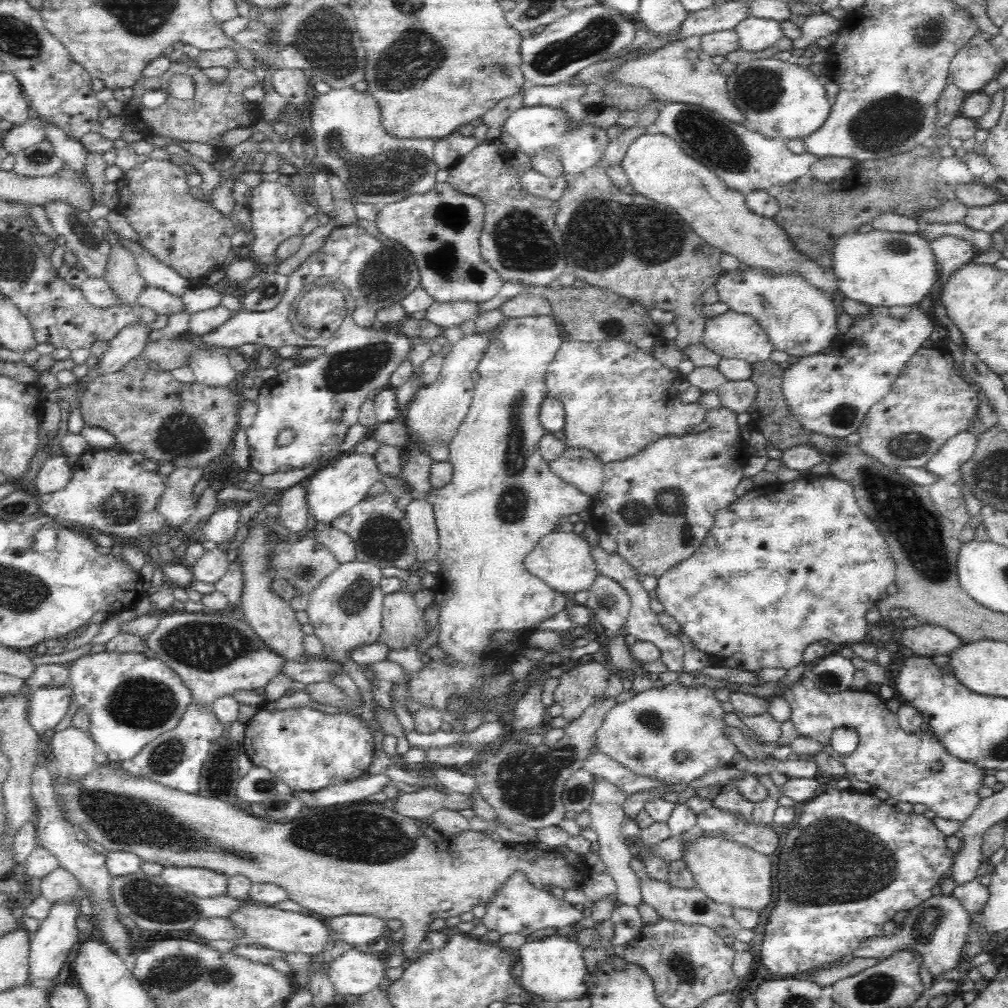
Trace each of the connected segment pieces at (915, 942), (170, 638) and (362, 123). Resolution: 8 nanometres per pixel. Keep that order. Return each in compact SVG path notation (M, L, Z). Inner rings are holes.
M932 895L916 908L907 911L907 917L892 934L862 942L858 949L852 952L852 959L869 957L880 960L900 950L908 950L910 953L918 951L922 956L921 965L926 967L934 982L938 982L952 970L961 968L962 952L965 952L963 947L970 932L969 927L970 917L956 897Z
M229 611L165 615L144 643L182 679L198 709L212 708L217 698L233 696L236 690L264 689L278 674L286 675L283 668L288 660L270 650L248 623L234 619Z
M354 87L336 88L324 94L318 94L312 105L311 136L316 147L312 159L321 163L335 174L346 187L354 202L373 204L383 209L387 204L397 203L412 195L425 194L436 184L437 164L434 162L436 139L412 140L396 138L382 127L382 112L378 101L366 90L358 91Z

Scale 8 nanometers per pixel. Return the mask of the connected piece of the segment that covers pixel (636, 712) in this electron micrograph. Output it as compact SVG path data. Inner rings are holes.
M672 682L659 688L649 688L636 693L633 698L618 703L610 712L607 712L600 728L596 730L594 750L604 753L610 759L622 764L632 773L648 777L662 784L690 784L702 778L710 770L720 766L730 766L737 747L729 740L726 730L728 727L724 716L727 712L716 698L714 690L705 685L693 684L685 686L682 683ZM676 752L686 752L686 758L679 762Z

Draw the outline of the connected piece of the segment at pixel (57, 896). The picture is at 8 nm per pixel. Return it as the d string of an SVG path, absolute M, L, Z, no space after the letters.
M62 867L41 878L41 895L52 904L71 903L82 897L82 890L74 875Z

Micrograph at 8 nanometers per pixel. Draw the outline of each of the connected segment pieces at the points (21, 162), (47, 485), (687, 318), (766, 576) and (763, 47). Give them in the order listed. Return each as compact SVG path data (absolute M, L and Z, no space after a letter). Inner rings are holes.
M40 141L15 156L13 171L20 176L54 176L64 168L62 159L53 151L50 141Z
M66 456L50 457L36 475L35 483L38 494L50 495L65 488L72 480L73 470Z
M636 125L626 129L607 144L602 158L594 166L590 166L582 174L569 179L564 194L559 200L555 223L563 236L567 268L574 272L578 279L589 285L608 289L624 298L639 302L648 310L661 308L674 313L673 323L679 330L673 339L674 345L682 353L682 358L688 360L689 356L685 350L689 346L702 342L703 330L707 321L700 311L704 305L700 301L700 296L708 288L714 286L717 278L720 278L724 272L719 266L723 253L712 245L708 245L671 208L642 195L633 195L632 192L628 194L612 184L608 169L612 165L620 165L627 148L636 140L636 137L642 136L644 133Z
M809 474L803 476L794 482L788 482L787 484L781 483L780 481L769 484L768 486L755 487L751 492L744 494L744 496L738 498L730 507L721 509L719 512L716 512L716 517L712 526L712 529L708 532L707 538L703 541L703 544L700 548L692 553L690 558L682 560L678 564L669 568L664 574L657 577L657 586L656 586L656 595L657 600L660 602L660 605L663 607L663 612L668 614L668 616L674 617L676 623L680 627L680 630L690 638L692 647L700 652L705 652L711 656L711 666L722 666L722 668L740 668L740 670L746 670L746 672L758 672L764 669L772 668L794 668L798 666L800 662L803 661L803 652L810 646L812 643L819 643L821 640L829 640L834 644L839 646L852 645L856 643L862 643L868 641L868 632L870 629L870 624L866 621L866 614L870 610L877 607L878 602L880 601L880 595L886 593L888 586L895 582L895 560L891 555L891 550L885 542L884 536L879 532L879 526L876 526L875 522L870 521L868 516L865 516L864 511L860 509L860 506L857 504L856 496L854 493L854 487L848 482L834 478L831 475L827 476L813 476Z
M753 15L740 22L734 30L740 39L740 49L746 52L766 51L785 36L780 22Z

